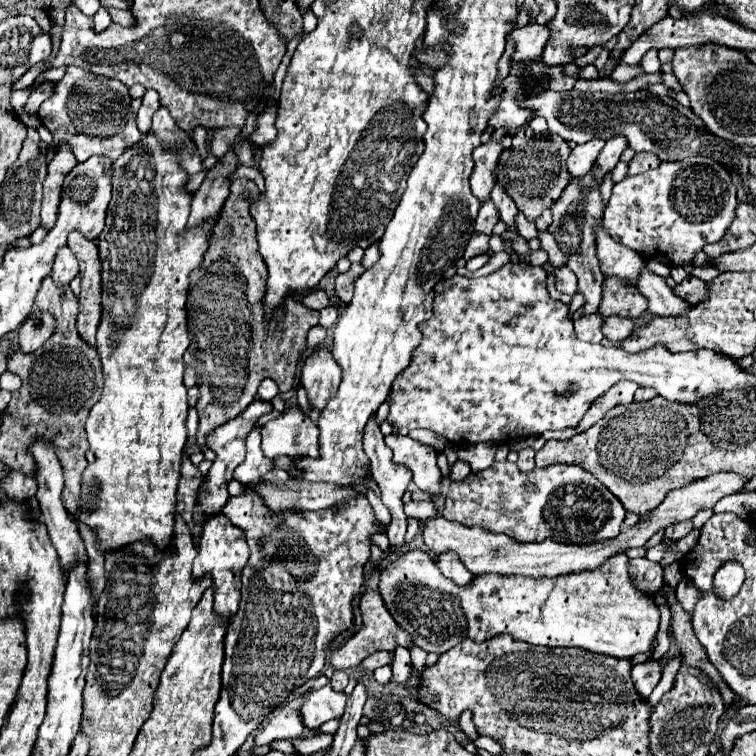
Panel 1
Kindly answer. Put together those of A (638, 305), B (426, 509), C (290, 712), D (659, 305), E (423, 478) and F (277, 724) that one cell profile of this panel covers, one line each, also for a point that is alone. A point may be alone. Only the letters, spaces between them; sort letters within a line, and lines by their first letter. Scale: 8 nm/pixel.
A
B
C F
D
E

